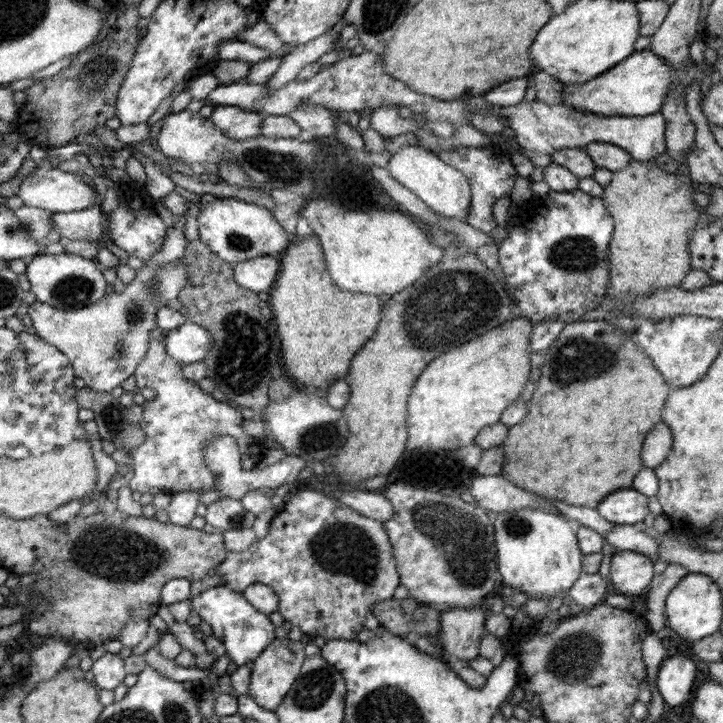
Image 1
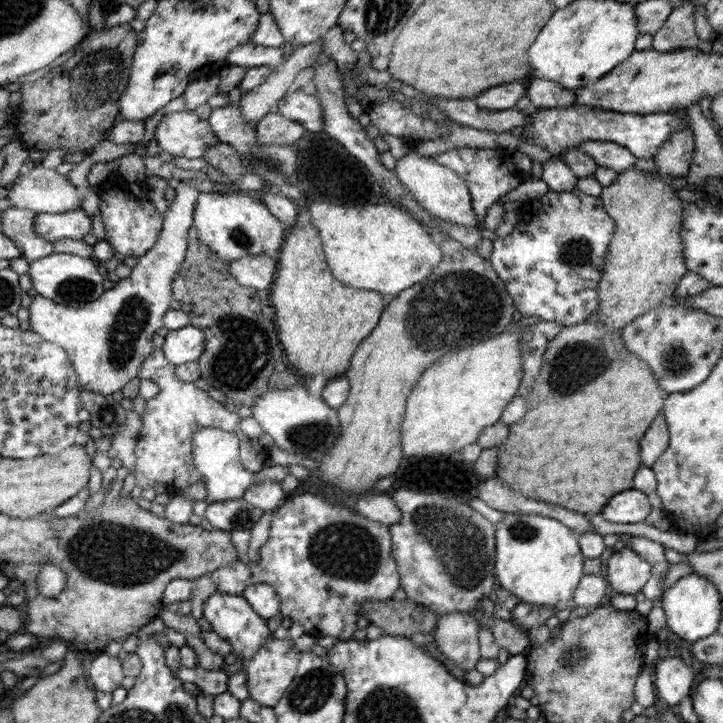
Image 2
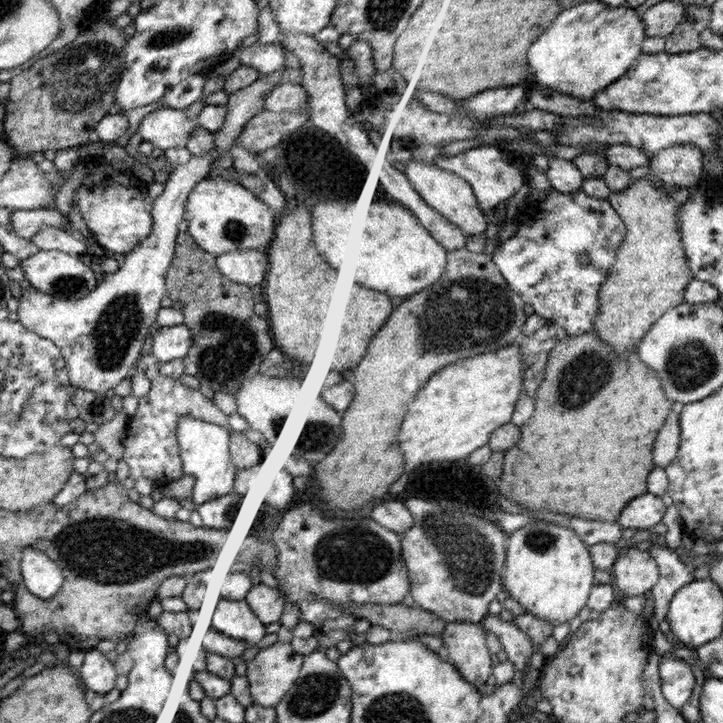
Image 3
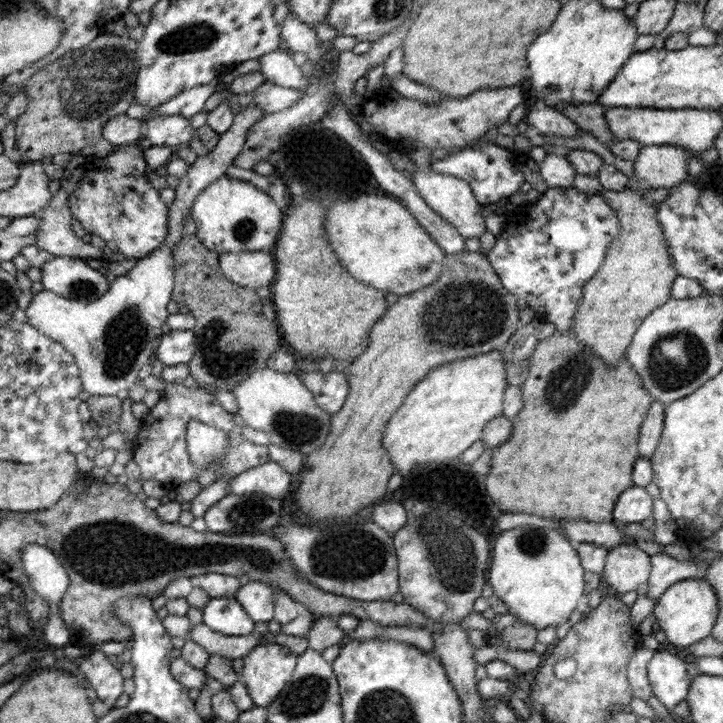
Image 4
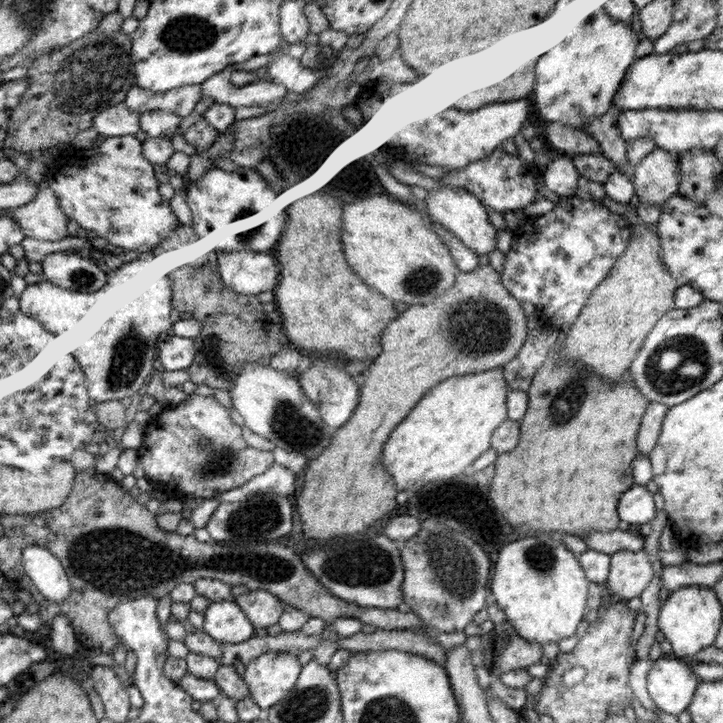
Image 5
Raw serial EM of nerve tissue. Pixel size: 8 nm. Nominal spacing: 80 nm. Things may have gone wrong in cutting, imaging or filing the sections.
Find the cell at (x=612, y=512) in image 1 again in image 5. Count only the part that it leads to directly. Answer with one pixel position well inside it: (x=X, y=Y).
(x=637, y=506)

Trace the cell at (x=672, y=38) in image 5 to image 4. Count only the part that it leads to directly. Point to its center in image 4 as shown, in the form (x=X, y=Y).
(x=687, y=17)

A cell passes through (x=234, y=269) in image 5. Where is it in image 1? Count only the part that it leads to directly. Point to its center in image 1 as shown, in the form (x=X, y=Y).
(x=260, y=274)

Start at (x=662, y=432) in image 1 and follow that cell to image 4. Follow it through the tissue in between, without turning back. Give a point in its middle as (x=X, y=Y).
(x=652, y=430)

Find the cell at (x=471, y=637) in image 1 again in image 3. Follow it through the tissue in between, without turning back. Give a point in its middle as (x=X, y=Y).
(x=466, y=645)

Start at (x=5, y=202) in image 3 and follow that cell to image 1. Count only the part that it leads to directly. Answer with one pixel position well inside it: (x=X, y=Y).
(x=50, y=189)

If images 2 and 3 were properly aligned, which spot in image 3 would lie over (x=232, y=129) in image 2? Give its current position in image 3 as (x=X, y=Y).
(x=223, y=125)

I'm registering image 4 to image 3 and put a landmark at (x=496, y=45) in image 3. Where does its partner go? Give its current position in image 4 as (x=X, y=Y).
(x=494, y=44)

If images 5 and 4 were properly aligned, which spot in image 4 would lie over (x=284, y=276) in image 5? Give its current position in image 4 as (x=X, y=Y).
(x=281, y=272)

